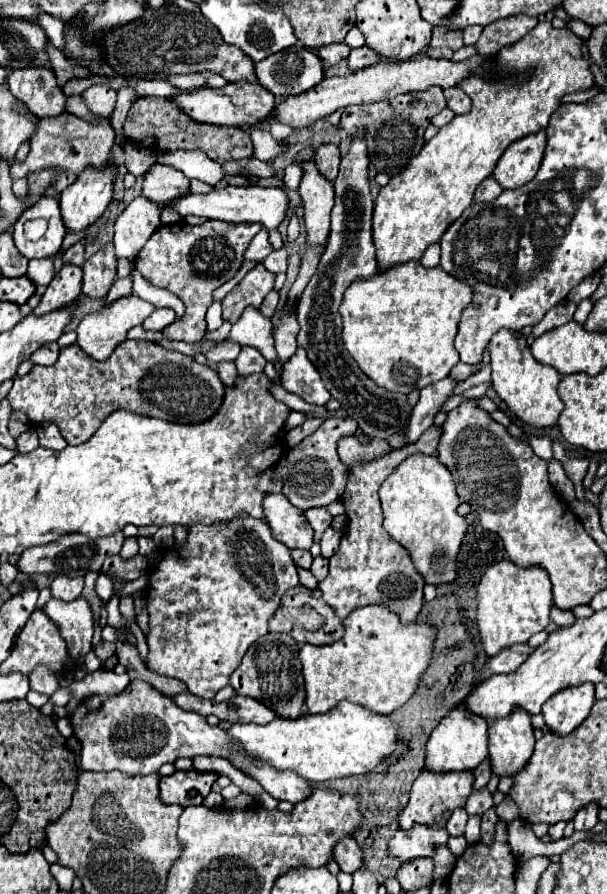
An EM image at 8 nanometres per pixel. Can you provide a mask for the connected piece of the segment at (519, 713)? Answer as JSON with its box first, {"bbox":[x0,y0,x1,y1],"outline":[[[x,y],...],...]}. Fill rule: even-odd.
{"bbox":[488,708,536,776],"outline":[[[514,708],[508,716],[490,722],[488,752],[498,776],[512,776],[530,760],[536,740],[530,720],[526,710]]]}

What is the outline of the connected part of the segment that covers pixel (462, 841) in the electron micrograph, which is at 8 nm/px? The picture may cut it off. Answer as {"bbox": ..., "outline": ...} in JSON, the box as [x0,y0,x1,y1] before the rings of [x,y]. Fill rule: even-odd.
{"bbox":[447,835,468,856],"outline":[[[464,835],[458,836],[458,837],[450,837],[448,840],[447,846],[451,850],[451,852],[456,856],[460,856],[460,854],[463,854],[466,850],[466,846],[468,846],[468,843],[464,837]]]}

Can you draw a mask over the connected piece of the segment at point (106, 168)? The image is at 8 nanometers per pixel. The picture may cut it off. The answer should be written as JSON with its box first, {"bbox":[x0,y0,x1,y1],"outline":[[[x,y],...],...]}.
{"bbox":[60,160,118,230],"outline":[[[108,160],[104,166],[96,168],[96,166],[86,166],[74,184],[70,184],[62,194],[60,194],[60,208],[62,208],[62,216],[64,216],[64,224],[68,230],[84,230],[86,226],[94,224],[102,212],[108,208],[108,204],[112,202],[114,196],[114,182],[118,176],[118,166]]]}

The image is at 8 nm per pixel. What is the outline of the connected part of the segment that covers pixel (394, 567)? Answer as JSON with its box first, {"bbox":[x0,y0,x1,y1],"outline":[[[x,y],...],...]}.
{"bbox":[318,426,440,624],"outline":[[[430,426],[414,444],[392,450],[392,454],[376,460],[362,460],[360,464],[354,464],[350,468],[348,486],[342,496],[350,524],[342,536],[338,552],[330,558],[330,574],[324,578],[324,582],[318,584],[318,588],[324,590],[322,592],[324,600],[330,606],[334,606],[340,618],[346,618],[352,610],[360,606],[378,604],[378,606],[388,606],[392,612],[400,616],[404,624],[410,624],[416,620],[418,612],[422,610],[424,578],[416,570],[410,554],[384,530],[382,526],[384,514],[378,498],[378,488],[384,476],[388,476],[388,472],[392,472],[392,468],[400,464],[404,456],[416,452],[436,454],[438,440],[440,440],[440,426]]]}

